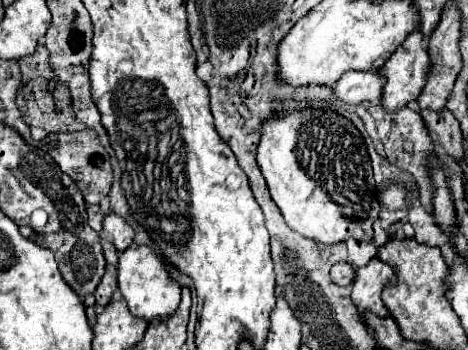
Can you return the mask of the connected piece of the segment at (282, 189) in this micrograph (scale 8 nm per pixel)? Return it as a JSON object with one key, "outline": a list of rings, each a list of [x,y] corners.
{"outline":[[[305,109],[277,113],[263,125],[263,137],[257,149],[257,161],[271,191],[273,201],[281,209],[285,223],[299,235],[315,243],[335,245],[347,239],[371,241],[373,223],[379,217],[379,201],[375,195],[371,161],[363,137],[351,121],[329,109]]]}

